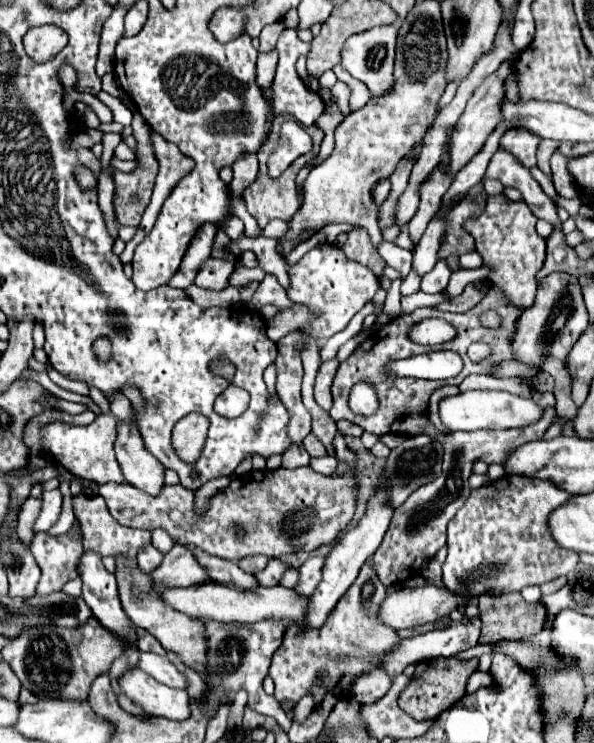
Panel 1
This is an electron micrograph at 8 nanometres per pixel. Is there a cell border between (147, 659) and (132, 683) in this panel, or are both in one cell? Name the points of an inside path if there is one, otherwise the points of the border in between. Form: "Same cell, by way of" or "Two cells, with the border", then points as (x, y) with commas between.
Two cells, with the border (138, 667), (143, 672), (153, 676), (161, 684), (166, 684), (171, 688), (186, 690)

